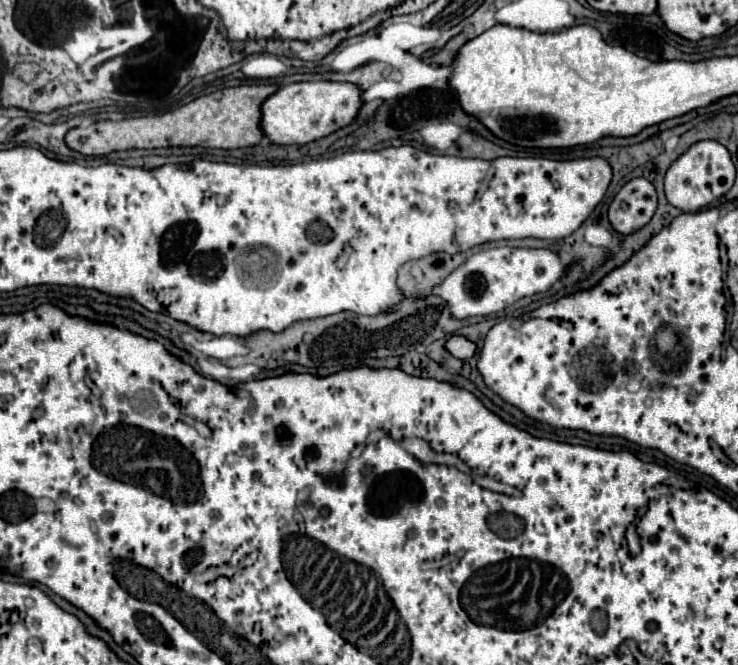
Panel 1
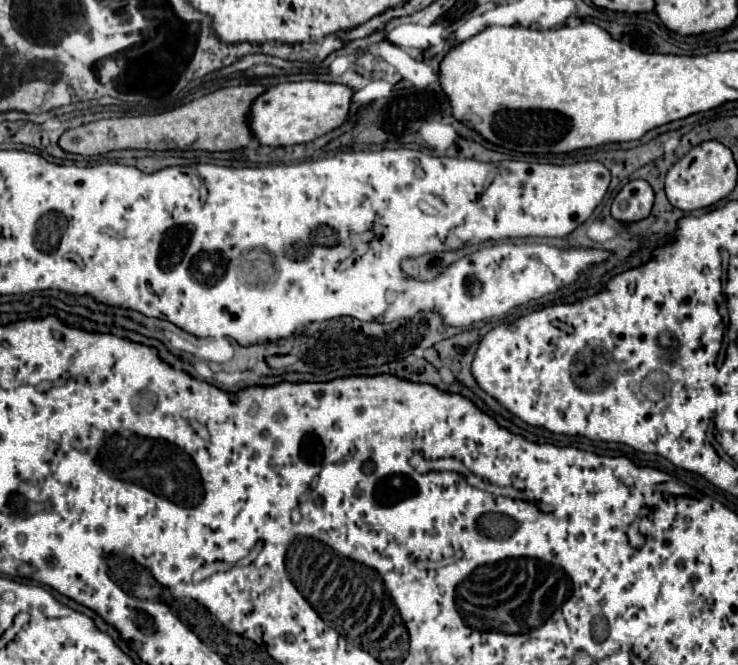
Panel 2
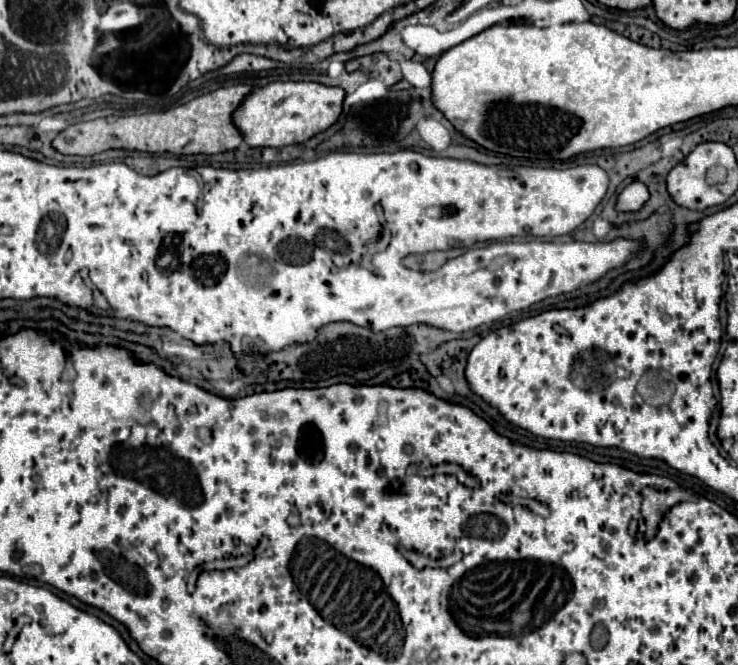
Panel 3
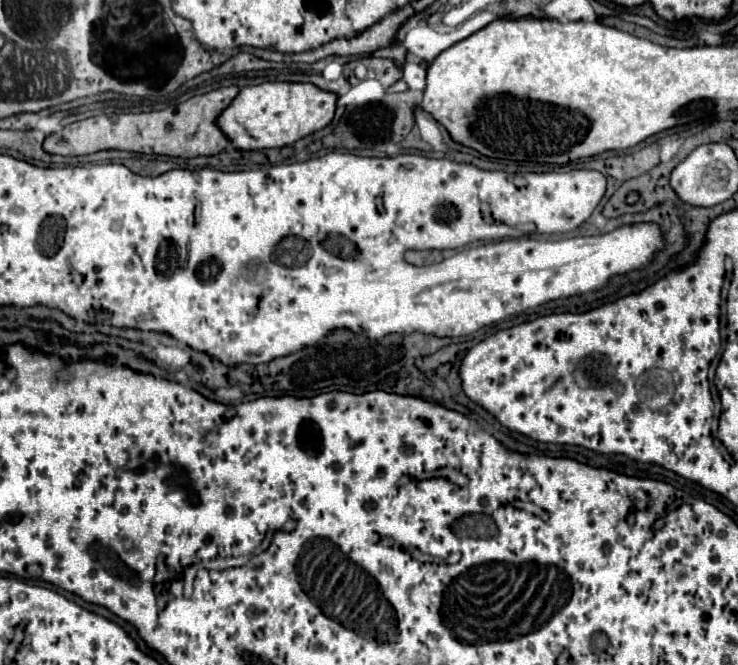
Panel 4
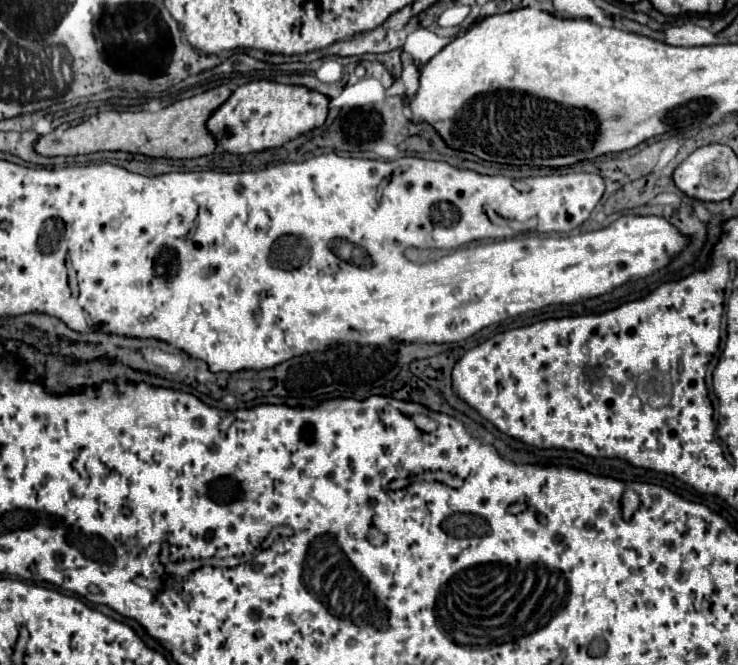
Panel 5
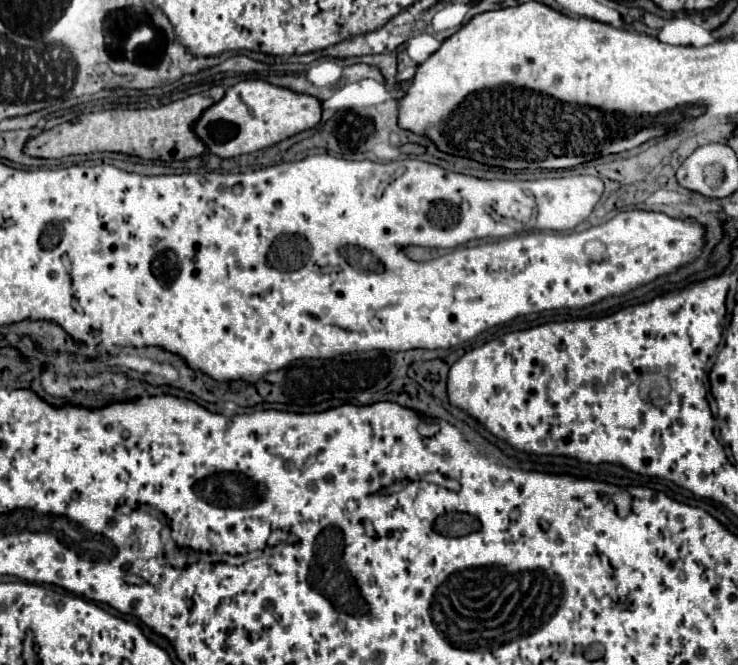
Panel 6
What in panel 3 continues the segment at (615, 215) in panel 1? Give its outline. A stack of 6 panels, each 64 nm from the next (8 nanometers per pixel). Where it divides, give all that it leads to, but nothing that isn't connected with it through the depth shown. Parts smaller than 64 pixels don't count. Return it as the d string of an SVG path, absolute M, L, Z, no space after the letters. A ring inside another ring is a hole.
M632 182L630 186L624 188L624 192L618 198L616 208L618 210L640 210L644 206L644 202L648 200L648 190L642 182Z

